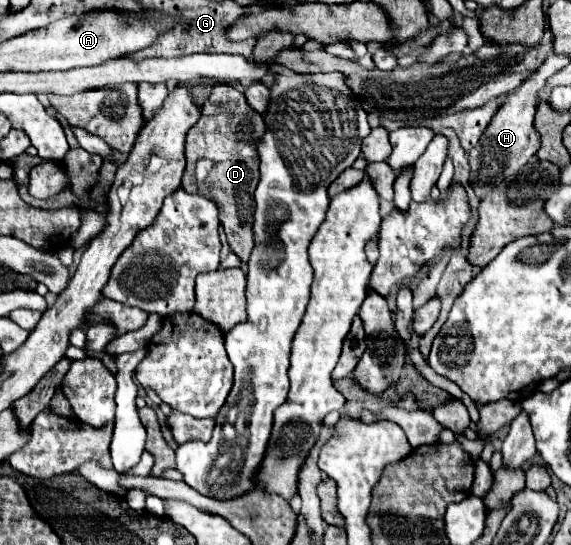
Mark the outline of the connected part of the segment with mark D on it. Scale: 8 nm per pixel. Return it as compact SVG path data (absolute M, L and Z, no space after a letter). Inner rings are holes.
M214 85L210 97L202 107L198 123L188 131L186 137L186 171L182 175L182 189L216 203L220 223L228 237L228 245L242 263L248 263L250 251L254 247L254 189L260 179L260 159L256 143L258 139L262 139L264 131L266 125L262 115L250 109L244 93L230 85ZM200 157L212 159L214 167L208 175L198 177L196 165Z

